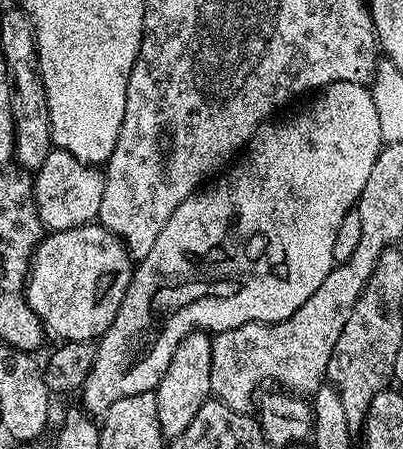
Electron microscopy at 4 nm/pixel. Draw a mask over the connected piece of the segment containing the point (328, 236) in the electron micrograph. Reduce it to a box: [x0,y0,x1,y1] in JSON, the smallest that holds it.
[82,82,382,416]

